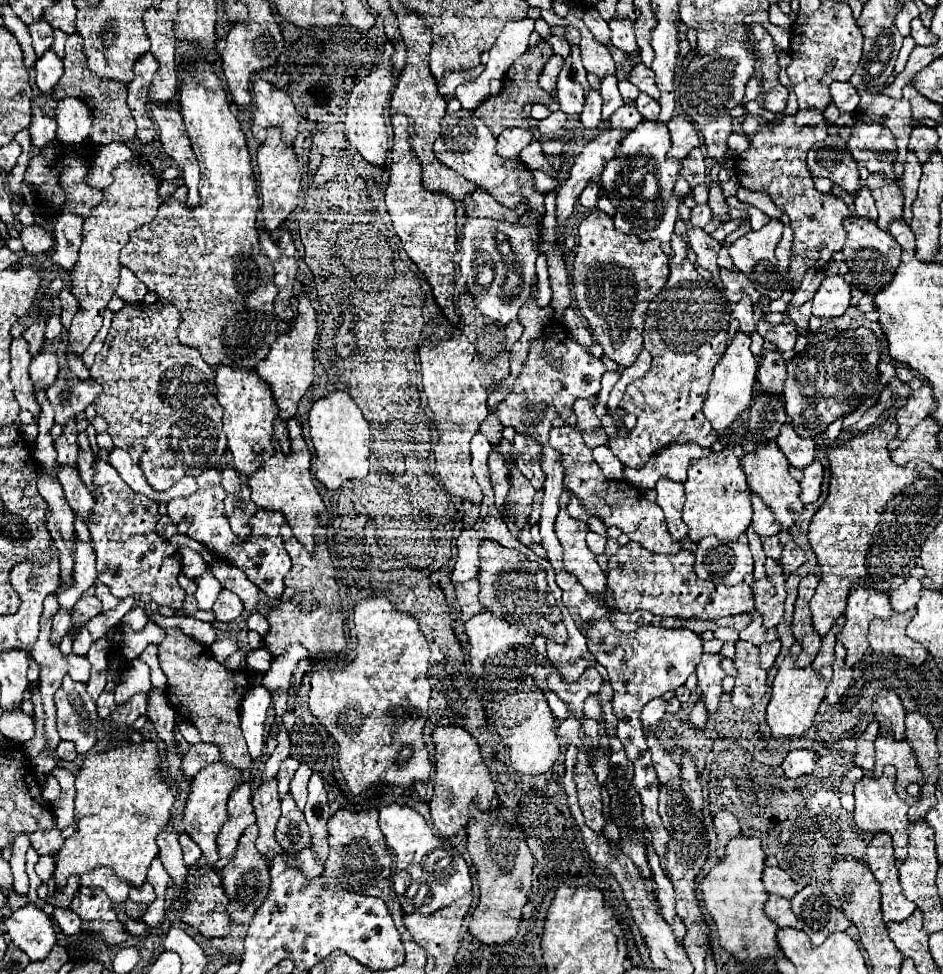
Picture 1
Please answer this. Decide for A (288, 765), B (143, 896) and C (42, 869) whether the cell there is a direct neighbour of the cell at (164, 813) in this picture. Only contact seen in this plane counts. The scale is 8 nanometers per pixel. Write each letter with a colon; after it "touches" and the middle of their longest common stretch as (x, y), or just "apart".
A: apart
B: touches (138, 888)
C: touches (55, 865)

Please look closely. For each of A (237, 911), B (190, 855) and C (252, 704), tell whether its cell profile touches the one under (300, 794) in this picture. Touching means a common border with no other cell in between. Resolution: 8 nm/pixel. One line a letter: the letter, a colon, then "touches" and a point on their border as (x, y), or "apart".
A: apart
B: apart
C: apart

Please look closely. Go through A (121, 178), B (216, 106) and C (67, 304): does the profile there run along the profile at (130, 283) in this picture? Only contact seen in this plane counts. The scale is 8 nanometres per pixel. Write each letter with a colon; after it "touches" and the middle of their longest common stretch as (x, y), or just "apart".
A: touches (118, 280)
B: touches (136, 276)
C: apart

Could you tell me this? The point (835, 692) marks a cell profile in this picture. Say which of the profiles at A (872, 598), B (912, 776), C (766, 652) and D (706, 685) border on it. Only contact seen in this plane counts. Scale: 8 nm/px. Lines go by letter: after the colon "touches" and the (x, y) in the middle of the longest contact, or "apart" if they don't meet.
A: touches (845, 654)
B: apart
C: apart
D: apart

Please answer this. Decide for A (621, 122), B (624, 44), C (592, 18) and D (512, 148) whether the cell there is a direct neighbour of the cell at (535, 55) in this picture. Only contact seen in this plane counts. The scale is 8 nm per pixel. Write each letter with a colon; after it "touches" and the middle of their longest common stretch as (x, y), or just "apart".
A: apart
B: apart
C: apart
D: touches (514, 127)

